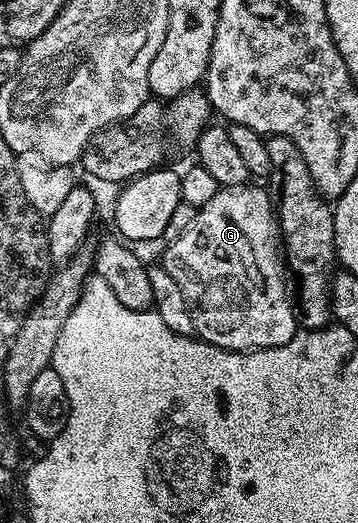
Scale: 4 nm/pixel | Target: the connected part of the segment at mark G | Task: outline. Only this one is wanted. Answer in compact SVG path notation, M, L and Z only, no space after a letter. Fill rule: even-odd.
M257 183L238 184L235 188L219 187L216 198L197 209L192 224L175 241L165 245L166 253L160 257L162 267L172 274L176 286L180 286L180 294L184 294L197 339L239 354L256 348L279 348L299 331L296 308L288 295L288 276L280 255L276 204L271 193L269 196L254 184Z

